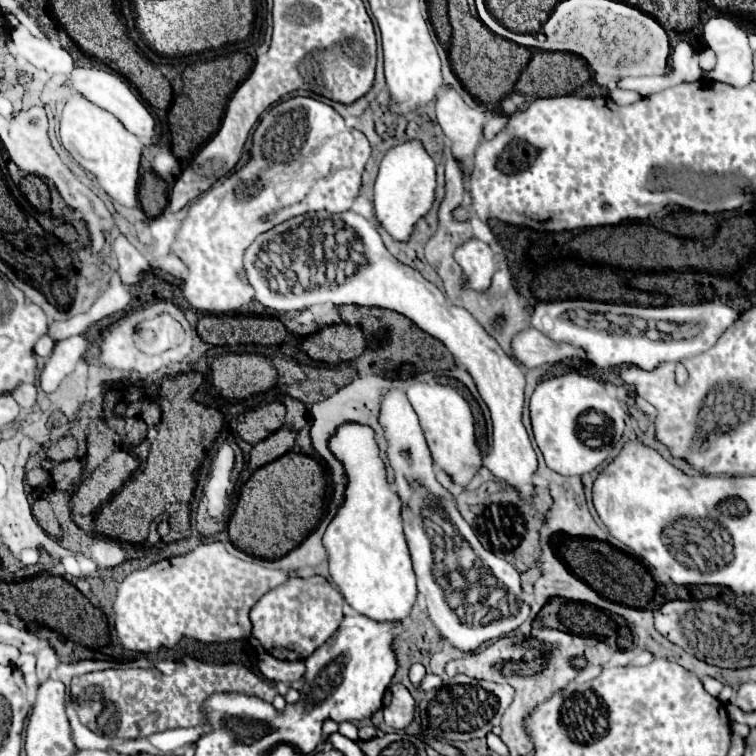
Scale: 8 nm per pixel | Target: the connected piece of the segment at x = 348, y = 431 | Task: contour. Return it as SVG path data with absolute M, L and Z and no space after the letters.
M343 421L335 433L331 435L327 443L329 451L337 461L341 461L345 469L345 491L343 491L343 503L339 505L337 513L333 515L331 523L327 525L327 531L323 535L323 547L329 553L329 573L333 583L343 593L345 601L361 615L367 615L375 621L399 621L407 619L411 615L411 609L417 599L417 585L415 585L415 573L409 557L409 547L403 533L403 519L401 519L401 497L393 489L393 485L387 479L385 463L381 459L381 449L375 441L375 431L357 421Z

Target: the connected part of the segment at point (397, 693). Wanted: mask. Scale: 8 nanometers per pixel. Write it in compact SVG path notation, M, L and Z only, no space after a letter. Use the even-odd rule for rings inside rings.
M391 685L383 699L383 719L393 729L405 729L413 719L413 697L403 685Z

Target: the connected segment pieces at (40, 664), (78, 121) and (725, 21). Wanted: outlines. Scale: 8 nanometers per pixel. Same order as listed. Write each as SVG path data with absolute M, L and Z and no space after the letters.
M45 645L39 653L37 653L37 677L39 681L45 681L51 677L53 669L57 667L59 657L55 653L55 649L51 645Z
M73 89L61 115L59 135L63 147L85 171L97 177L101 189L105 189L107 195L111 195L117 203L131 201L133 205L139 205L137 183L143 143L133 133L129 133L115 115L93 105L89 99L85 99L79 91Z
M727 15L709 17L703 27L703 39L717 55L717 65L713 69L721 77L713 81L721 81L733 87L741 87L751 81L751 47L747 41L747 31L741 23Z

